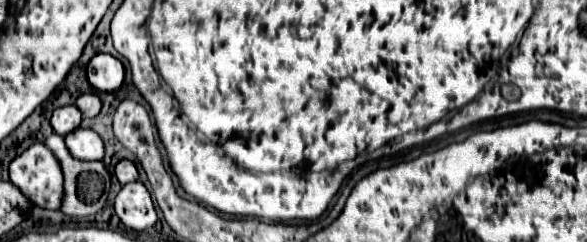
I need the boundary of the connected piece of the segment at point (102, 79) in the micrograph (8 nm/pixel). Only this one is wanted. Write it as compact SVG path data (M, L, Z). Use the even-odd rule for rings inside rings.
M97 53L87 65L87 81L97 91L117 91L123 85L125 69L119 59L107 53Z

